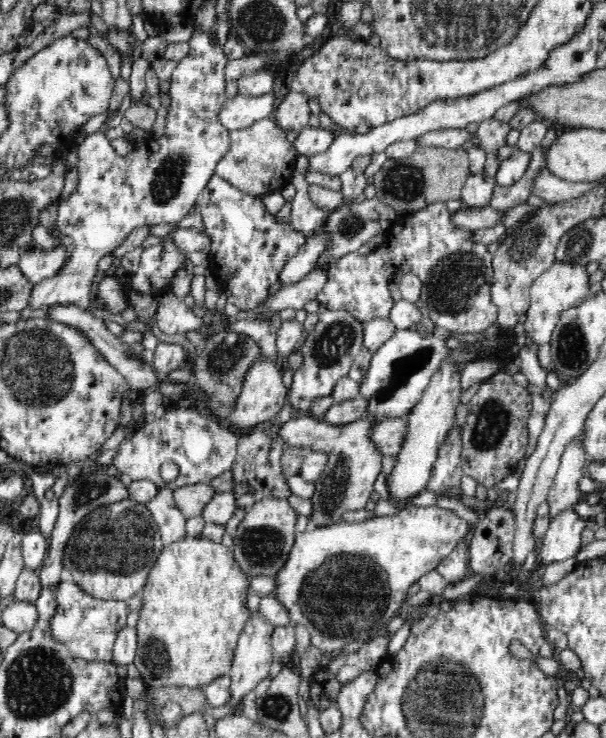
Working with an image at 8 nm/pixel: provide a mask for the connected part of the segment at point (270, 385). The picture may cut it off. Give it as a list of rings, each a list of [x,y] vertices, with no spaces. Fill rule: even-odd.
[[[262,356],[260,362],[256,362],[244,380],[244,389],[238,398],[237,404],[226,421],[226,425],[237,435],[240,433],[259,427],[259,424],[271,422],[278,416],[286,400],[286,388],[282,380],[282,367],[270,362]]]

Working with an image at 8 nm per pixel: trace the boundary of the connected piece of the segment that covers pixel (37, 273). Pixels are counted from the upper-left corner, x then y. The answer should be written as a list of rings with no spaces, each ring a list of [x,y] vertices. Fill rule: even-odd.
[[[57,245],[56,249],[52,251],[33,249],[24,252],[16,265],[20,267],[25,278],[28,278],[33,286],[36,286],[39,282],[56,276],[66,266],[68,258],[70,258],[69,252]]]

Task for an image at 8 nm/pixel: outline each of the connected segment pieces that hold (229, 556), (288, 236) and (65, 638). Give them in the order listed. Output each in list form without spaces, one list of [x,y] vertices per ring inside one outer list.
[[[186,536],[170,543],[150,569],[143,588],[143,607],[136,624],[138,650],[134,664],[148,689],[160,686],[176,690],[179,687],[200,687],[229,676],[240,633],[251,611],[246,603],[249,588],[247,576],[227,546],[208,541],[201,536]]]
[[[216,171],[209,178],[209,182],[196,204],[200,208],[206,232],[210,233],[211,244],[207,250],[208,268],[217,275],[218,282],[222,283],[221,290],[225,292],[228,302],[234,304],[243,314],[248,314],[256,308],[262,308],[264,302],[272,295],[270,288],[278,282],[284,265],[305,244],[306,235],[294,230],[290,223],[276,223],[275,215],[268,213],[268,210],[262,205],[260,197],[244,194],[216,174]]]
[[[64,579],[58,583],[55,595],[58,599],[58,610],[50,622],[52,635],[58,642],[67,643],[66,647],[73,658],[95,660],[101,664],[112,663],[113,644],[118,633],[127,625],[128,602],[92,597],[90,593],[83,592],[78,583],[70,583]]]

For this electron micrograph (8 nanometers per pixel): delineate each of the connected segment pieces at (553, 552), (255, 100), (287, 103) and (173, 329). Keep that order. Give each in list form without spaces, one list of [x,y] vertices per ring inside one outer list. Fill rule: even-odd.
[[[574,504],[559,510],[549,521],[549,528],[537,551],[548,562],[558,562],[575,557],[581,548],[581,534],[586,529],[586,519],[578,515]]]
[[[272,91],[262,95],[236,95],[233,99],[226,99],[217,114],[218,121],[226,130],[242,130],[252,126],[255,122],[265,119],[272,112]]]
[[[291,89],[276,108],[274,122],[286,132],[301,131],[308,127],[311,112],[307,101],[302,93]]]
[[[174,291],[158,296],[155,310],[155,323],[164,334],[181,334],[188,330],[202,328],[202,319],[194,314],[182,298],[176,297]]]

